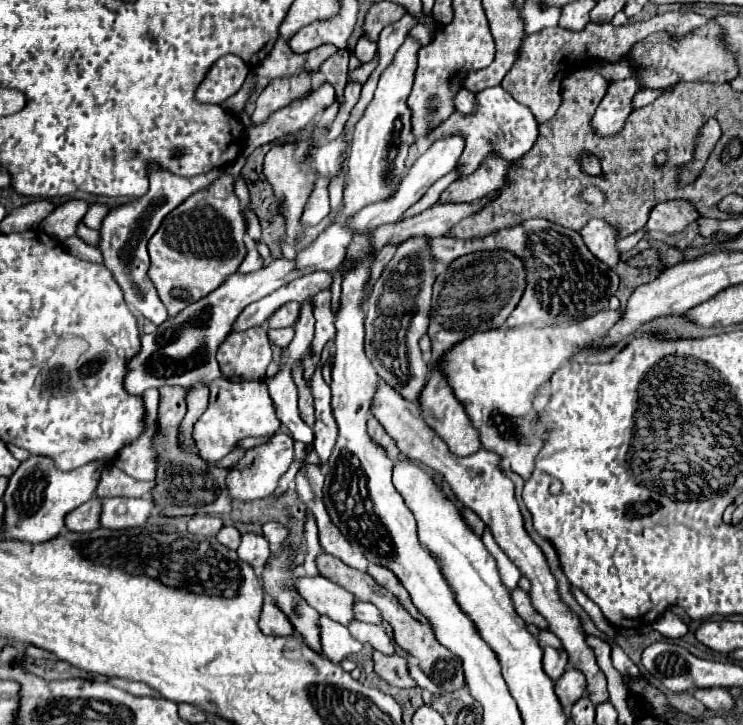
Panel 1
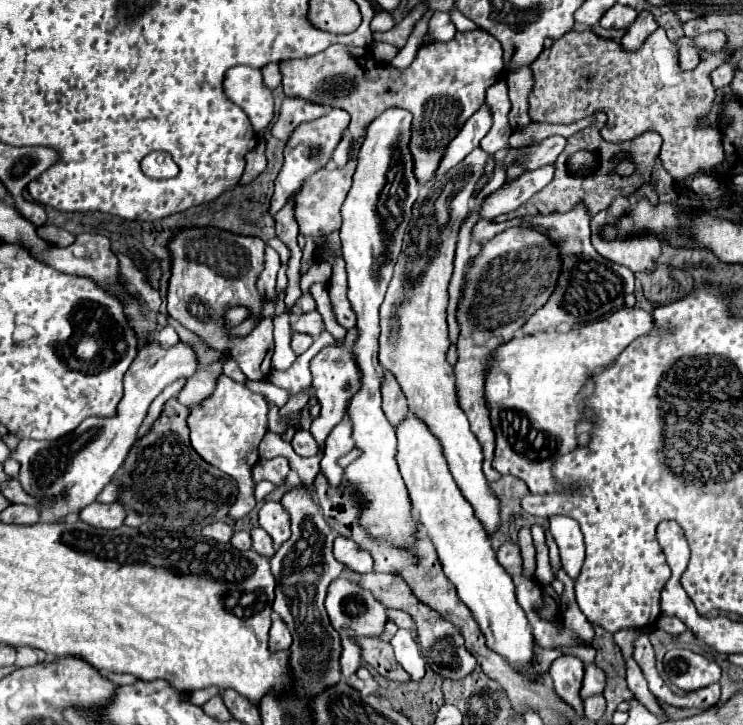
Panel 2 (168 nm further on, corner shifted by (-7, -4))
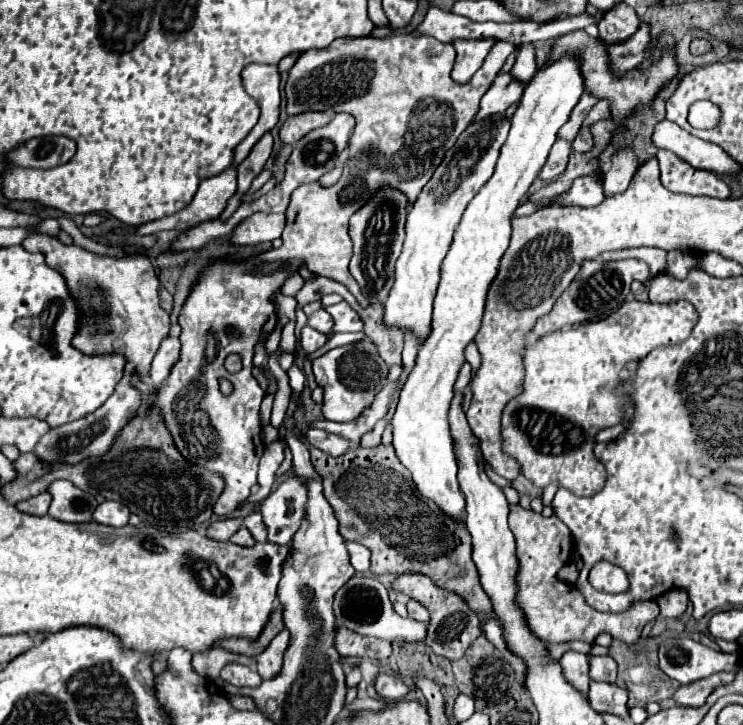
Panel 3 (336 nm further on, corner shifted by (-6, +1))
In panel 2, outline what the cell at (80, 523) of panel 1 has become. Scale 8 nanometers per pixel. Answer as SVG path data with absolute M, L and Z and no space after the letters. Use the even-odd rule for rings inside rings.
M92 503L88 507L84 507L84 511L80 511L80 519L92 527L100 527L100 529L116 529L122 525L124 521L124 507L120 503L110 503L110 505L102 505L102 503Z

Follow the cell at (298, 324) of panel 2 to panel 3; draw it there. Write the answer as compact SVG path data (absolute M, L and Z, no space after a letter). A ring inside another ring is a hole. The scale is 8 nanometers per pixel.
M323 308L319 312L315 312L311 318L309 318L309 326L323 332L323 334L331 334L331 328L333 328L333 318L331 314L327 314Z

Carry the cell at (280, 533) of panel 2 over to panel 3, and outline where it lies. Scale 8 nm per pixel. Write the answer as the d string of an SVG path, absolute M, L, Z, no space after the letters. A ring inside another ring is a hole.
M289 476L279 482L273 492L261 502L263 522L267 526L267 540L273 544L291 544L307 510L309 478Z

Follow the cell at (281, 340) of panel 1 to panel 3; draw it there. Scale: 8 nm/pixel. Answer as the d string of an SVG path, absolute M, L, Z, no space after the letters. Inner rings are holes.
M305 326L305 328L301 330L301 346L303 346L305 354L311 354L311 352L319 350L321 346L327 344L327 340L329 340L329 338L327 338L325 334L313 330L311 326Z

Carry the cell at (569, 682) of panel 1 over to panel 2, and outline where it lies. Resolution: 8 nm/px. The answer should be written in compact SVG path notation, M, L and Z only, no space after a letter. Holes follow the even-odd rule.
M586 665L584 669L584 681L582 681L582 689L580 689L580 699L586 699L590 695L598 695L604 691L606 679L602 669L598 669L596 665Z

